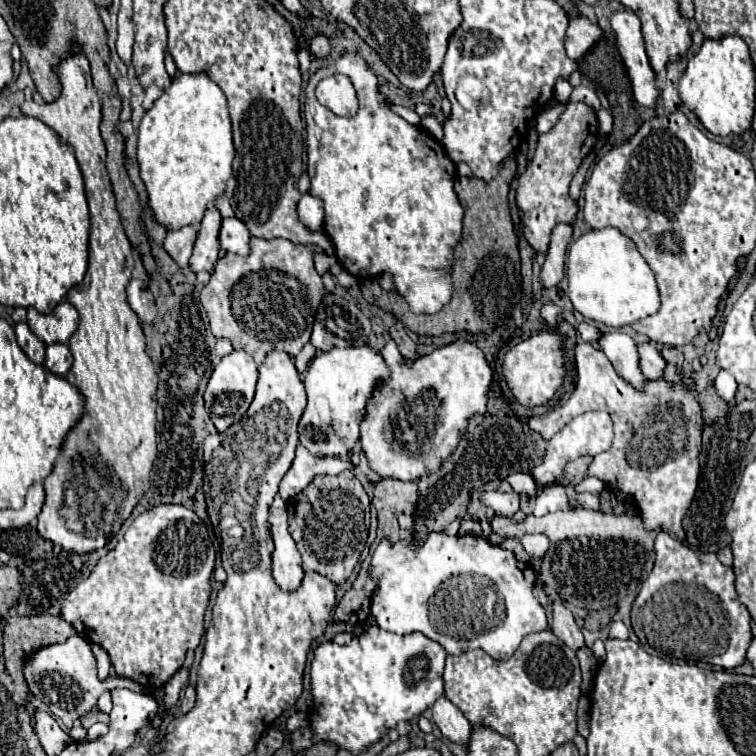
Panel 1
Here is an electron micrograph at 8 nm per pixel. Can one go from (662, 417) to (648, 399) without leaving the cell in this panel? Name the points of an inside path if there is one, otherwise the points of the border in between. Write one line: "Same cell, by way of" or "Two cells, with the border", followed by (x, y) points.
Same cell, by way of (651, 411)

